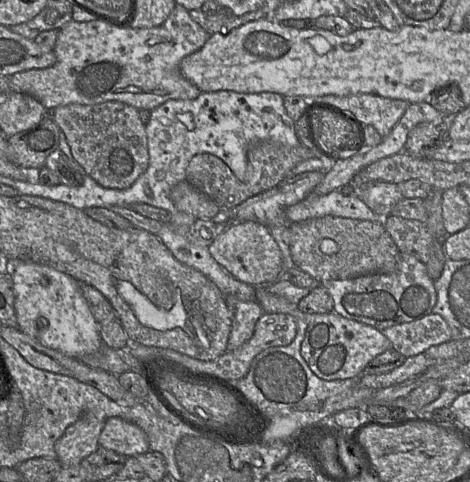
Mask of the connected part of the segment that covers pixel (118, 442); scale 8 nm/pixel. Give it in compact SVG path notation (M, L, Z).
M119 417L108 418L99 437L99 447L131 457L150 451L145 432Z

